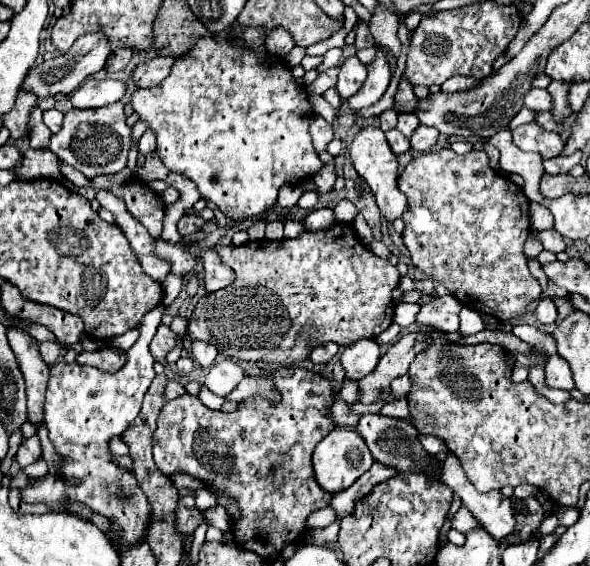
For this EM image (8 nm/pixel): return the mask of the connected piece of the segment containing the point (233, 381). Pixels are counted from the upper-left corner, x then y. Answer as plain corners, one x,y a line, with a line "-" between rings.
225,359
211,367
211,371
205,377
205,387
209,391
213,391
215,395
227,397
239,385
239,381
243,377
245,377
245,371
239,365
235,365
233,361

